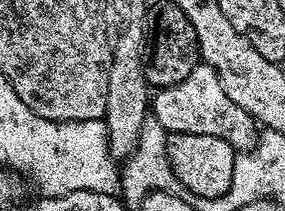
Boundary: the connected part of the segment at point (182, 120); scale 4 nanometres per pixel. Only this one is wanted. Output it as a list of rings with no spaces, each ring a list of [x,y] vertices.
[[[202,63],[181,83],[171,85],[168,89],[158,90],[153,97],[153,117],[161,123],[168,134],[192,133],[193,135],[209,135],[232,145],[236,151],[250,151],[257,144],[257,122],[250,117],[229,95],[225,95],[225,87],[215,74],[212,65]]]

